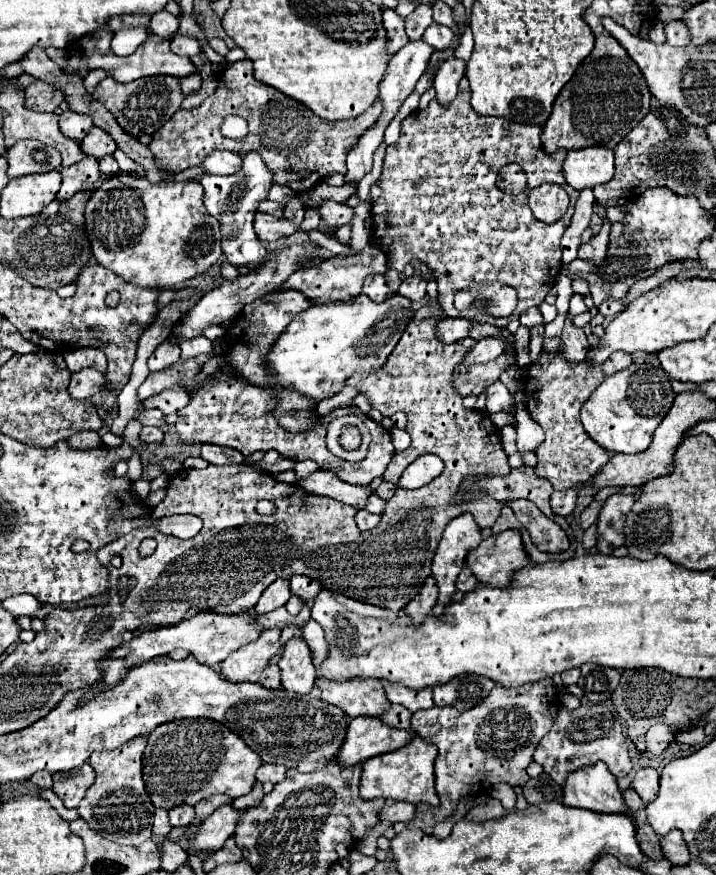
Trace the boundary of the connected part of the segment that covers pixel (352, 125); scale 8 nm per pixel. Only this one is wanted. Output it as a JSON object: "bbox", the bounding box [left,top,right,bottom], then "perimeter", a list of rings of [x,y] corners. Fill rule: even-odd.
{"bbox":[149,59,381,195],"perimeter":[[[249,59],[229,65],[219,77],[219,87],[201,107],[191,111],[179,109],[165,123],[165,127],[153,135],[149,149],[153,151],[157,163],[161,163],[161,167],[167,171],[179,173],[195,167],[209,155],[209,151],[215,149],[233,153],[257,151],[263,155],[267,169],[273,173],[273,183],[287,185],[297,195],[303,195],[331,173],[345,175],[347,149],[355,145],[359,135],[367,131],[381,115],[381,101],[377,99],[373,107],[355,119],[325,121],[303,103],[297,103],[281,91],[259,83],[253,77],[253,65]],[[227,115],[239,115],[249,123],[249,135],[245,141],[231,141],[221,135],[219,125]]]}

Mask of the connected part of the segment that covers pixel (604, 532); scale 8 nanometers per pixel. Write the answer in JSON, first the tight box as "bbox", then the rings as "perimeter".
{"bbox":[597,493,635,555],"perimeter":[[[615,493],[605,501],[601,515],[597,519],[597,527],[599,527],[597,551],[599,553],[611,555],[613,549],[623,545],[623,523],[625,523],[625,515],[631,511],[633,501],[635,499],[631,495],[623,495],[623,493]]]}

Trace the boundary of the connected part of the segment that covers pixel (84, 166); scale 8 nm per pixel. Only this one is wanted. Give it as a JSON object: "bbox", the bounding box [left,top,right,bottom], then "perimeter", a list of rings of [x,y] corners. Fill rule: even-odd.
{"bbox":[57,157,101,201],"perimeter":[[[85,157],[83,161],[75,163],[73,167],[63,167],[61,169],[61,189],[57,193],[59,201],[69,199],[71,195],[75,195],[81,187],[85,187],[85,183],[95,183],[99,181],[101,173],[99,173],[99,161],[95,157]]]}

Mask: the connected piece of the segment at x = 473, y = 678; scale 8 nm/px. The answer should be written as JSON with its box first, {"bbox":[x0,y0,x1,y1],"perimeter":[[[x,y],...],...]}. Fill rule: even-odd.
{"bbox":[433,673,495,711],"perimeter":[[[465,673],[447,683],[439,683],[433,689],[433,699],[435,699],[435,705],[439,707],[451,705],[451,707],[457,707],[459,711],[467,711],[475,707],[475,703],[481,703],[493,687],[495,683],[491,679]]]}

